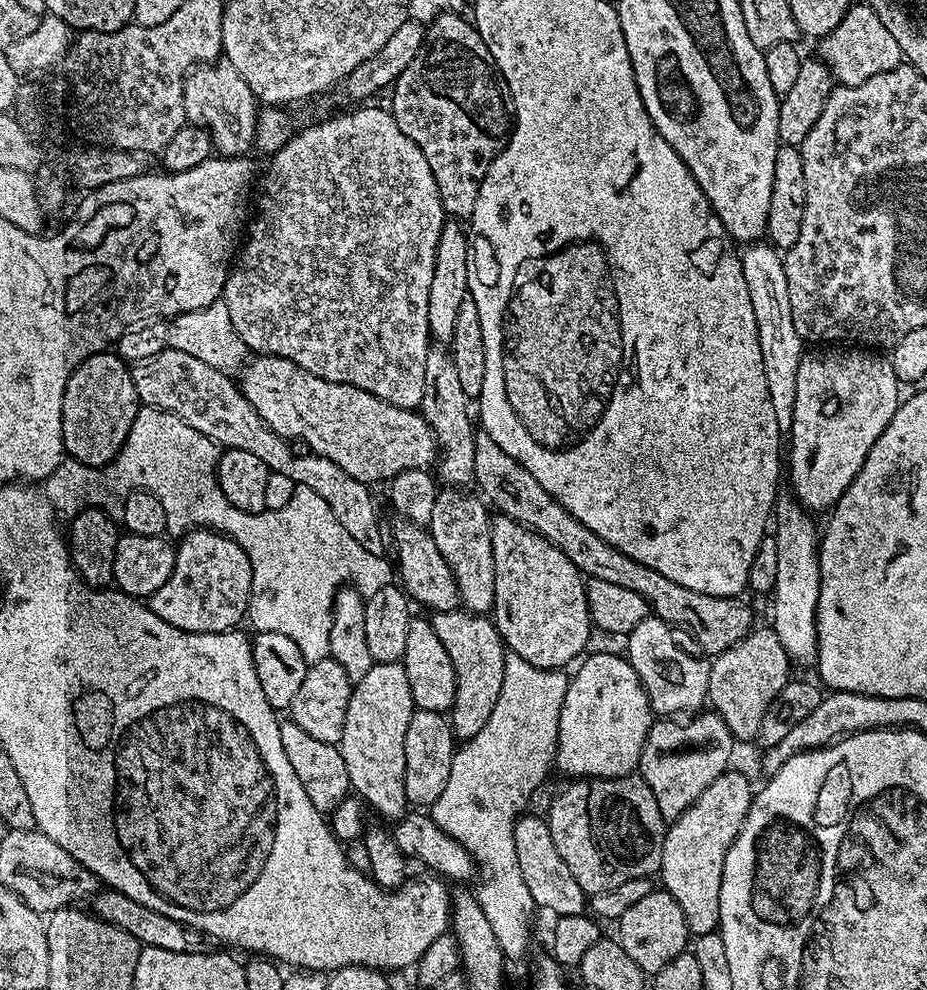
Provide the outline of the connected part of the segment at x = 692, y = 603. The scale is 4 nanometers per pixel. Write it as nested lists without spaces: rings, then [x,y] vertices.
[[[496,448],[493,456],[481,455],[476,465],[475,483],[484,487],[484,492],[492,500],[500,503],[499,511],[505,516],[514,517],[519,524],[527,524],[535,528],[552,544],[559,546],[587,577],[614,582],[617,586],[634,589],[646,598],[651,615],[657,616],[671,624],[673,629],[688,628],[690,635],[696,639],[695,647],[705,657],[721,656],[730,646],[742,642],[752,632],[758,616],[747,599],[734,596],[711,596],[698,594],[694,590],[686,590],[686,586],[678,586],[678,582],[670,582],[670,578],[662,578],[658,570],[650,570],[620,550],[613,544],[608,544],[602,538],[591,532],[582,522],[575,520],[572,515],[559,504],[552,495],[544,489],[506,450]]]

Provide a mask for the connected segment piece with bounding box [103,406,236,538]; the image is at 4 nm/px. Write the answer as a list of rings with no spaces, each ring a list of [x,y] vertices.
[[[137,407],[136,417],[119,452],[107,465],[108,476],[112,479],[108,492],[112,496],[105,498],[103,507],[119,509],[121,498],[133,490],[153,492],[162,506],[166,506],[168,532],[173,537],[183,537],[193,530],[220,533],[220,526],[215,524],[236,524],[236,516],[228,516],[231,503],[224,497],[219,488],[220,479],[216,476],[221,451],[219,443],[175,413],[162,408]]]

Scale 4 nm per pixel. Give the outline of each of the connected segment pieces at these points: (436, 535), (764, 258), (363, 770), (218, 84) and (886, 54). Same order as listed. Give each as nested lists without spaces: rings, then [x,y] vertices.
[[[453,491],[439,493],[428,531],[454,574],[459,605],[473,615],[487,615],[494,602],[494,558],[491,513],[476,498]]]
[[[757,242],[742,252],[746,286],[750,290],[750,302],[754,302],[754,318],[758,322],[762,366],[766,370],[766,382],[778,418],[781,433],[792,430],[794,396],[798,394],[798,366],[806,351],[805,341],[800,339],[790,310],[790,290],[786,286],[786,270],[781,253],[771,243]]]
[[[400,662],[373,663],[370,674],[355,681],[352,697],[346,706],[346,726],[342,726],[338,747],[346,762],[349,785],[355,791],[357,788],[359,799],[367,807],[369,804],[377,812],[373,813],[385,821],[399,822],[410,812],[404,775],[406,726],[410,726],[413,711],[410,678],[406,678],[406,670]]]
[[[216,62],[211,68],[212,72],[200,70],[185,80],[183,94],[185,119],[208,132],[213,149],[219,155],[243,157],[255,141],[258,99],[250,86],[246,85],[242,74],[238,74],[238,70],[234,70],[232,64]]]
[[[854,2],[848,7],[848,13],[824,36],[819,37],[820,53],[818,59],[831,72],[837,85],[849,88],[874,78],[874,74],[886,74],[902,62],[902,53],[894,34],[886,30],[882,18],[871,3]]]

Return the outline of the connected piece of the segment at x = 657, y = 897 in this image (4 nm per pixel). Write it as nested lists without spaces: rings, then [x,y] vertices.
[[[653,890],[641,898],[635,906],[630,906],[626,914],[622,914],[618,921],[620,945],[630,954],[632,961],[646,974],[654,974],[684,952],[690,944],[688,923],[674,898],[666,891]]]

